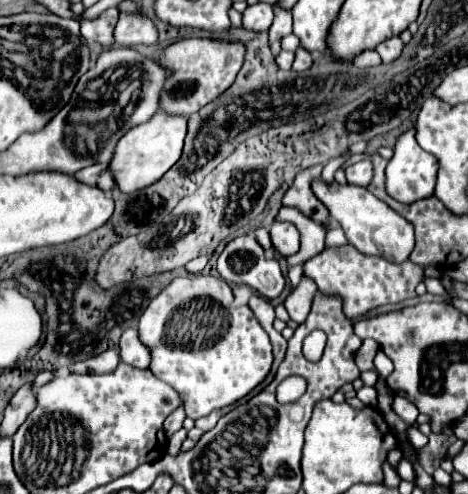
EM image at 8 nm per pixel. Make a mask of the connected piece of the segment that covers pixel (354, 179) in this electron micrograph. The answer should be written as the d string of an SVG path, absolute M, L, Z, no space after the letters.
M361 160L361 162L357 162L357 164L351 164L351 166L345 170L345 176L347 176L347 182L349 182L349 184L367 186L367 184L371 182L371 176L373 176L371 162L369 162L369 160Z

